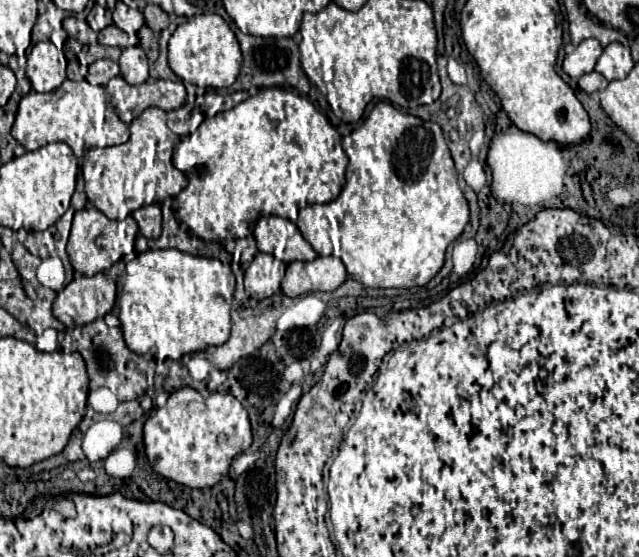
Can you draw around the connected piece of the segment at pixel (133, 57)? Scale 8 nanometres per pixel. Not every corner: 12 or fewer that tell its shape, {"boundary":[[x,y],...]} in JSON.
{"boundary":[[138,46],[122,50],[120,76],[128,84],[148,78],[148,58]]}

